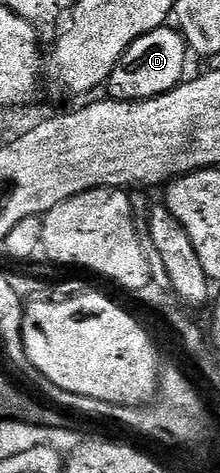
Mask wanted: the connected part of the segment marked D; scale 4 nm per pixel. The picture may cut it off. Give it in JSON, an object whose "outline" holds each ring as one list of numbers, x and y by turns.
{"outline":[[169,25,140,36,120,56,116,68,112,68,105,89,110,90,109,97,120,102,143,102,146,98,155,98,174,90,183,81,188,67,185,56,188,47,185,38,177,29]]}

